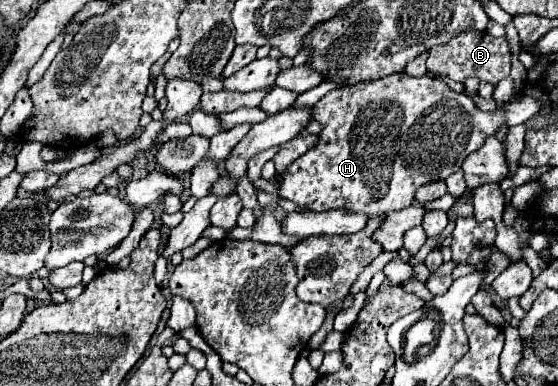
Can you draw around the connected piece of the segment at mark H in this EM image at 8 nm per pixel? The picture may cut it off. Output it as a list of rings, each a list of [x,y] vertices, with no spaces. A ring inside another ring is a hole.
[[[399,72],[373,82],[349,84],[315,104],[315,118],[325,126],[319,144],[289,166],[279,196],[313,212],[343,208],[377,216],[403,210],[413,204],[419,186],[445,180],[461,170],[463,160],[501,126],[523,124],[537,112],[539,102],[527,96],[509,100],[495,112],[481,112],[469,96],[453,92],[429,74],[413,78]],[[435,104],[437,118],[431,118]]]

